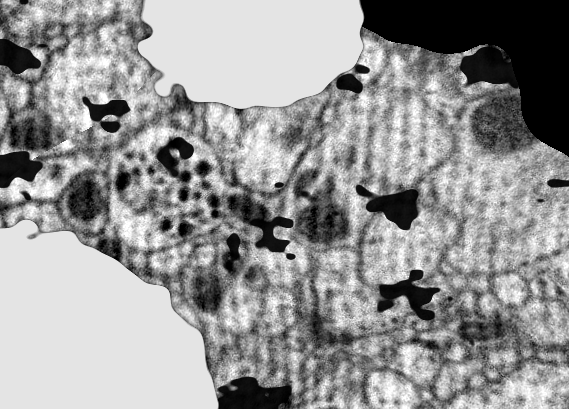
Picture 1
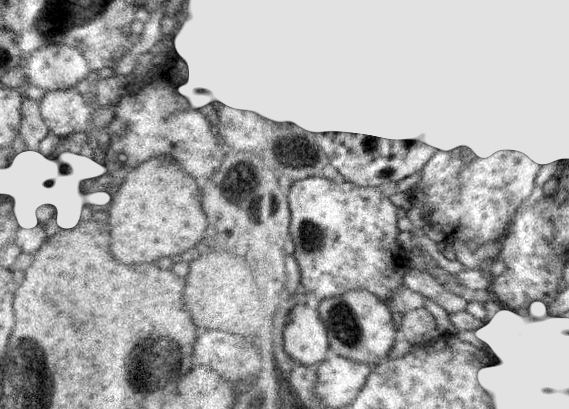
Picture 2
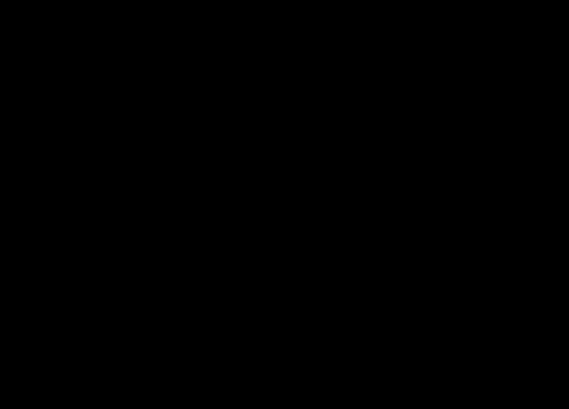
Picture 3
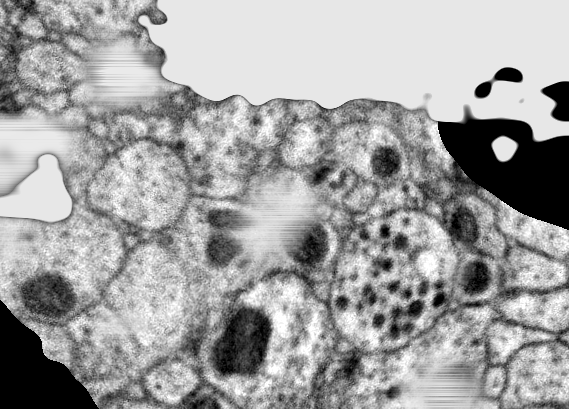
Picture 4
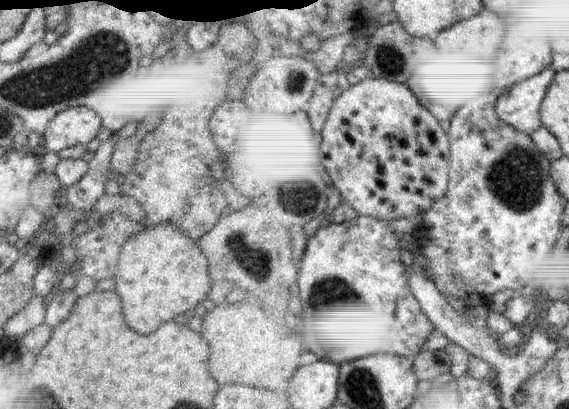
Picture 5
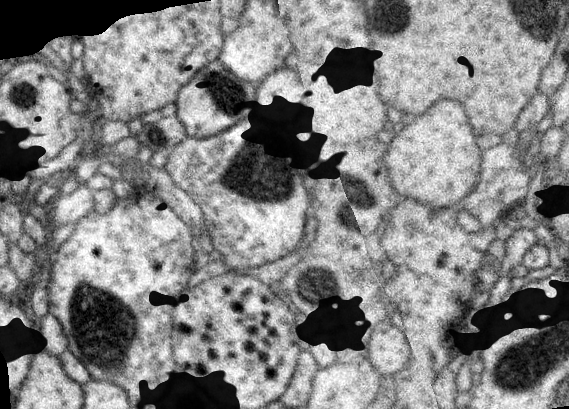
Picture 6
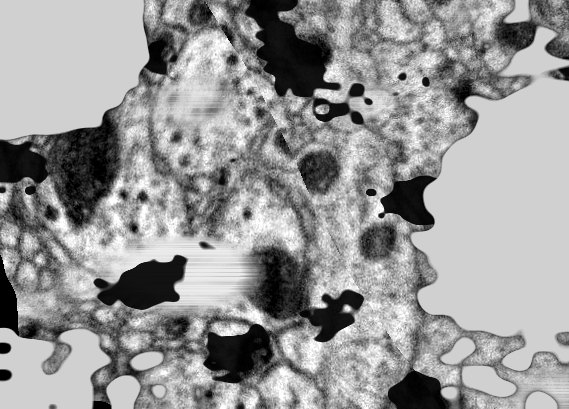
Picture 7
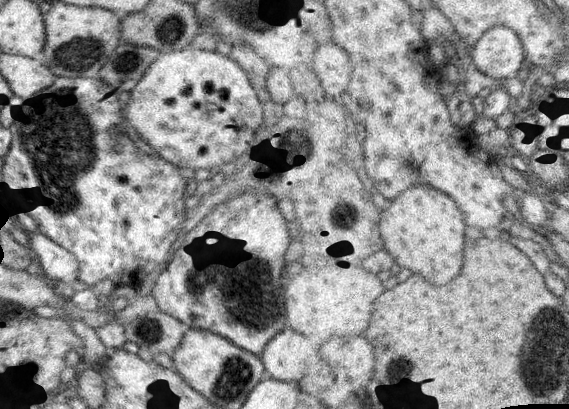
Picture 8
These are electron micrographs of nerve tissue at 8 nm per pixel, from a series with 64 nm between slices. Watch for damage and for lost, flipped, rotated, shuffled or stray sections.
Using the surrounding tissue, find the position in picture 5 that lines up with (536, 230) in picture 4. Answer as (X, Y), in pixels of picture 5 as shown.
(439, 6)

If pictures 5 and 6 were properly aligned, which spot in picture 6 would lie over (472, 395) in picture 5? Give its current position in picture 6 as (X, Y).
(121, 106)

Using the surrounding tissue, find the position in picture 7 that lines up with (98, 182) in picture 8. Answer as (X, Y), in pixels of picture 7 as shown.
(120, 200)

